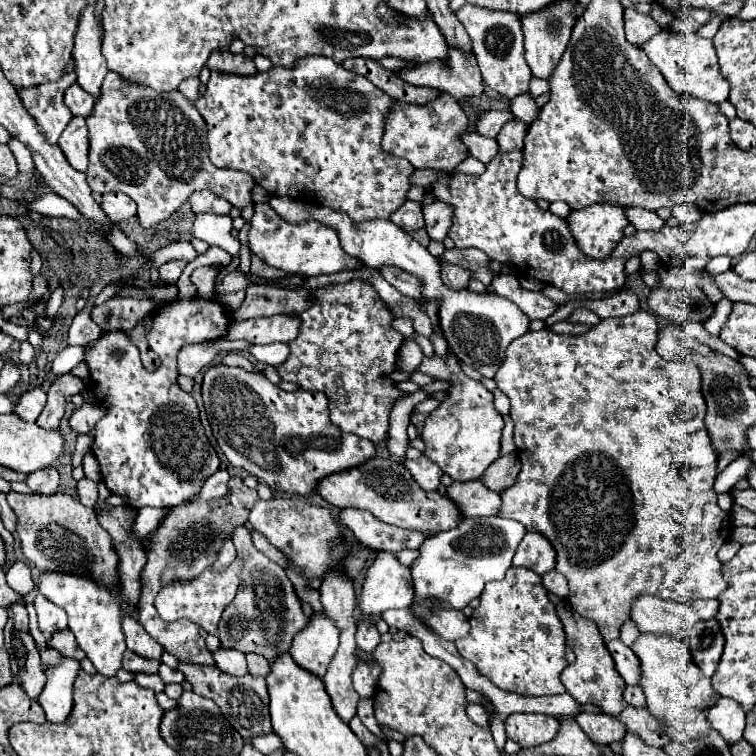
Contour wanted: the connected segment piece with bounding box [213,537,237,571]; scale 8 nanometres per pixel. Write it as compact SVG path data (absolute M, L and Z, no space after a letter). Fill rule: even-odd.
M231 537L223 539L221 549L219 549L219 557L217 557L217 561L213 563L215 571L221 571L221 569L223 569L223 567L227 567L229 563L233 563L233 561L235 561L235 557L237 557L237 553L235 553L235 547L233 547Z

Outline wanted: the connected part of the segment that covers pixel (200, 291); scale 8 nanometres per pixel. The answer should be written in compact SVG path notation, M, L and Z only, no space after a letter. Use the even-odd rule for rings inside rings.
M199 267L193 271L191 281L197 287L197 295L203 299L213 299L213 287L215 287L215 279L221 273L221 269L217 267Z

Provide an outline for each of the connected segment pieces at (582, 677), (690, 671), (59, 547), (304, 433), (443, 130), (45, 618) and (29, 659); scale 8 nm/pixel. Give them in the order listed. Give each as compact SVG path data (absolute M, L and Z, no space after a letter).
M567 603L557 605L557 615L567 633L567 641L573 645L573 651L577 655L577 661L571 667L567 667L561 675L561 681L567 687L567 693L571 693L573 699L577 699L583 705L591 703L591 705L601 707L609 715L619 715L627 707L627 701L623 699L625 681L615 671L615 663L613 663L595 623L583 619L581 615L575 615L575 611Z
M641 633L631 649L641 661L641 689L647 695L647 709L659 721L659 725L663 725L669 739L689 743L711 733L713 727L707 721L707 711L715 705L715 691L711 687L711 679L707 679L691 659L687 645L671 637Z
M11 491L7 495L9 507L17 515L17 535L21 541L23 555L41 571L71 571L91 573L103 579L103 583L115 583L113 591L121 599L119 587L119 557L113 551L111 535L99 525L95 509L87 509L71 495L23 495Z
M215 365L205 371L203 401L213 435L229 463L249 471L259 481L265 481L271 489L283 493L311 495L315 493L319 479L343 469L357 467L375 455L375 445L371 441L359 439L357 435L347 435L339 431L339 427L331 425L327 411L329 399L325 393L285 393L277 385L269 383L265 375L253 375L241 367Z
M441 91L439 99L433 99L425 105L399 103L393 99L391 111L385 115L381 147L389 155L407 159L413 167L453 173L455 167L469 157L469 149L461 141L465 133L469 133L469 119L465 111L449 93Z
M43 595L35 597L35 609L37 609L37 621L39 621L39 631L47 637L55 635L57 631L67 629L67 615L63 609L47 601Z
M21 631L21 633L15 633L21 641L23 641L23 647L25 647L25 663L23 667L19 667L19 673L17 673L17 683L23 687L23 691L37 701L37 697L41 695L43 687L45 687L45 669L41 667L41 657L39 657L39 651L37 651L37 645L33 641L33 635L29 631Z

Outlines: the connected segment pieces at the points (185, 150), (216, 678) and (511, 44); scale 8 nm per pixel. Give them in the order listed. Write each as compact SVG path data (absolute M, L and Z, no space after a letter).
M107 73L95 111L87 117L89 127L89 169L87 183L97 193L123 191L137 203L137 219L141 229L155 229L161 221L169 219L197 189L209 189L215 195L227 199L233 207L243 209L253 203L251 189L257 185L255 179L243 171L219 169L209 161L207 155L207 125L199 115L193 101L183 97L179 91L159 93L151 87L141 87L119 79L115 73Z
M181 663L179 671L183 671L185 679L193 685L193 693L213 699L219 705L221 713L239 735L257 737L257 735L273 733L271 717L269 717L269 693L267 693L267 683L263 677L251 677L251 675L231 677L219 671L219 667L201 667L191 663Z
M465 3L457 13L457 19L463 23L465 31L469 33L473 41L473 53L477 59L477 65L481 69L481 77L485 85L489 85L499 95L513 99L521 93L529 91L531 71L525 63L525 49L523 49L523 33L521 33L521 21L515 13L503 13L503 11L491 11L491 9L479 9Z

